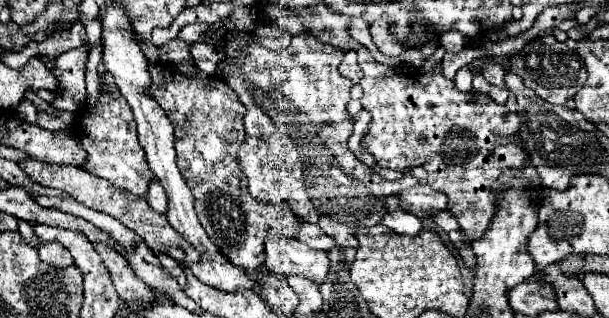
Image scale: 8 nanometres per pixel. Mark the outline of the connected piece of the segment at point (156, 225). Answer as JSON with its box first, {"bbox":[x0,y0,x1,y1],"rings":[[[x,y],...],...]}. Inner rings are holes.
{"bbox":[17,159,199,263],"rings":[[[23,159],[17,161],[19,167],[35,181],[41,183],[43,187],[53,187],[53,189],[61,189],[63,193],[71,195],[73,199],[77,199],[79,203],[97,209],[97,211],[107,211],[107,215],[119,219],[123,225],[131,227],[143,241],[145,245],[153,251],[153,253],[165,253],[169,257],[173,257],[175,261],[181,263],[197,263],[199,261],[199,253],[187,243],[183,241],[181,235],[177,235],[177,231],[167,223],[167,215],[159,215],[157,211],[153,211],[145,199],[139,199],[137,195],[115,187],[113,183],[109,183],[107,179],[95,177],[87,171],[83,171],[81,167],[73,167],[73,165],[55,165],[55,163],[43,163],[37,159]]]}

